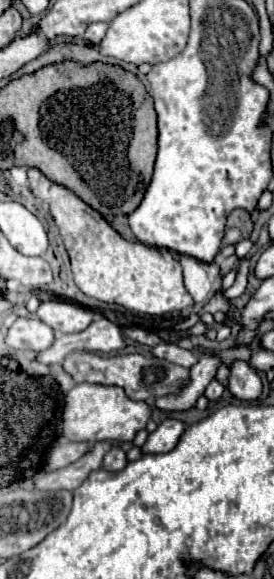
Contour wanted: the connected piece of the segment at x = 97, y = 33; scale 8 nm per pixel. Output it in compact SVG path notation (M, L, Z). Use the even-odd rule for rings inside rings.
M91 23L85 31L85 39L89 41L89 45L95 47L97 43L101 43L105 33L107 33L107 23Z

